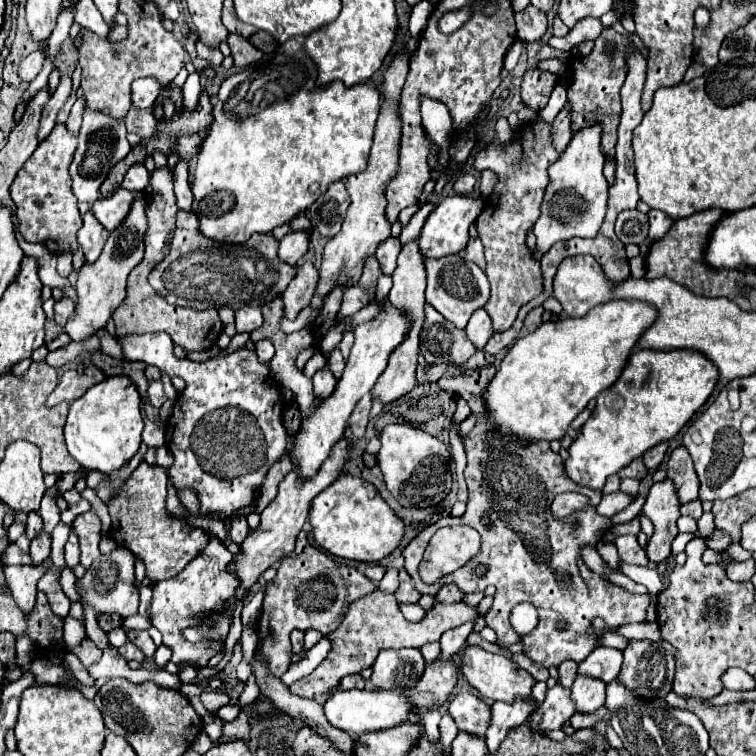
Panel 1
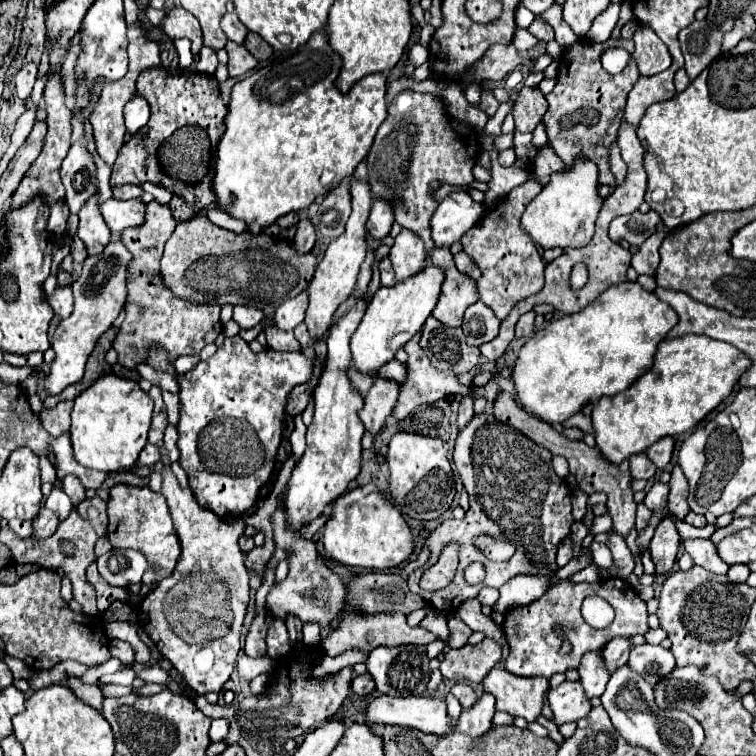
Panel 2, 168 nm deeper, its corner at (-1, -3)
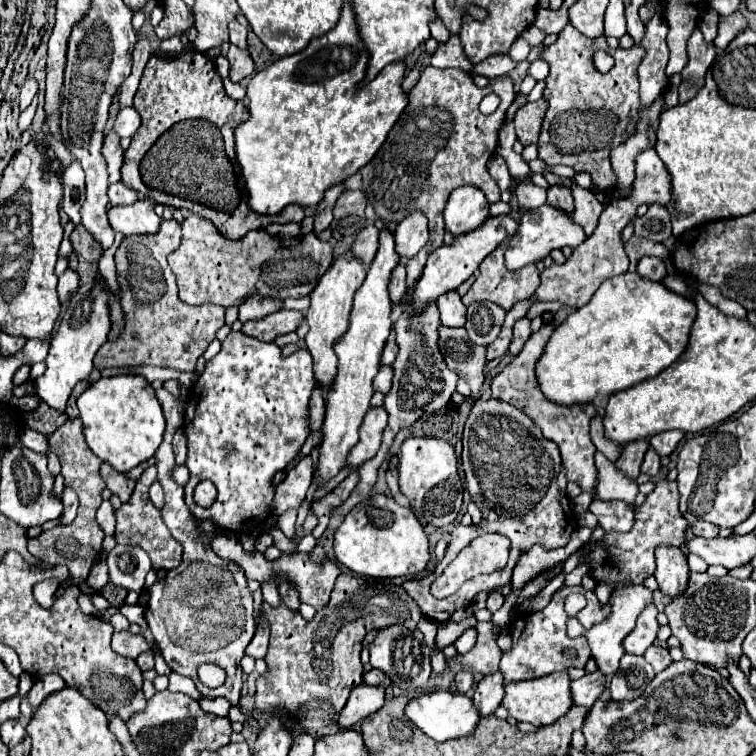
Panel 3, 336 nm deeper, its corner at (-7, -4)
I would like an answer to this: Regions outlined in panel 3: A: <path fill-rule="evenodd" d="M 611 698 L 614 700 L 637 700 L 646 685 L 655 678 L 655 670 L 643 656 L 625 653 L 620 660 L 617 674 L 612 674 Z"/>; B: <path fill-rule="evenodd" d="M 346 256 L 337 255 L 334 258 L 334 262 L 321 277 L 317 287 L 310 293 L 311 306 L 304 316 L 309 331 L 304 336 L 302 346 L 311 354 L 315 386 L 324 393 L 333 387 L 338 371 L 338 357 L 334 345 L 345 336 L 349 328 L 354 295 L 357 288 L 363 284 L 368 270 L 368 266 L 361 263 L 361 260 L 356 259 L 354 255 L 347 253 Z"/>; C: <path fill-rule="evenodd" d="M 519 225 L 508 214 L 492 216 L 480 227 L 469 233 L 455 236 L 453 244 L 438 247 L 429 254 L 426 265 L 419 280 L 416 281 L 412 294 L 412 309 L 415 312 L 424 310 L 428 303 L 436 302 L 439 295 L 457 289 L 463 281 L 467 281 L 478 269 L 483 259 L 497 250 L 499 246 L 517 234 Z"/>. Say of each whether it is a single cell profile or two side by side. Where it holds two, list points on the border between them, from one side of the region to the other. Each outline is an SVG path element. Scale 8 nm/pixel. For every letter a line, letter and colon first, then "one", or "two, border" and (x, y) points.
A: one
B: one
C: one

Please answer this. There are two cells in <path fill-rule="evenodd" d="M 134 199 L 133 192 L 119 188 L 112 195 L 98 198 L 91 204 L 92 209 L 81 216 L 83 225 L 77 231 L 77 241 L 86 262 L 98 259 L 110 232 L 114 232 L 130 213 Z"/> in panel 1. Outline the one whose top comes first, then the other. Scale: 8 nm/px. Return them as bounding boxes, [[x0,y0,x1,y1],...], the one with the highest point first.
[[91,188,134,232],[77,211,110,263]]

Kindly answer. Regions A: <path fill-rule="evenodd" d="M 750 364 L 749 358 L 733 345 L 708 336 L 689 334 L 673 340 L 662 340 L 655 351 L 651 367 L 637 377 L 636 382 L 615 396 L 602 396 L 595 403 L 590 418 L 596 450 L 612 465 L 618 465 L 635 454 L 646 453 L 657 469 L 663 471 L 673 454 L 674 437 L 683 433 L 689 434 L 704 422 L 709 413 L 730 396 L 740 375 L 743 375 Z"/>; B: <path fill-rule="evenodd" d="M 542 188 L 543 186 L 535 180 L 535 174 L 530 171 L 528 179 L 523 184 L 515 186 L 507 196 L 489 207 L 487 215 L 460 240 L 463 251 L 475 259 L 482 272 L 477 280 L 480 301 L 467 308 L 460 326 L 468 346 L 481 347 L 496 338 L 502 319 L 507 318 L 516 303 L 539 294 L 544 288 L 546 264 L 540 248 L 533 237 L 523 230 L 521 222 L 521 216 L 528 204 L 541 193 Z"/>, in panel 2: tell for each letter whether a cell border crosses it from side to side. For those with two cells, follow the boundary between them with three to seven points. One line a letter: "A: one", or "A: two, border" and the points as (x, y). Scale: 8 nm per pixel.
A: two, border (673, 437), (670, 435), (661, 437), (646, 452)
B: two, border (480, 301), (491, 310), (500, 321)

